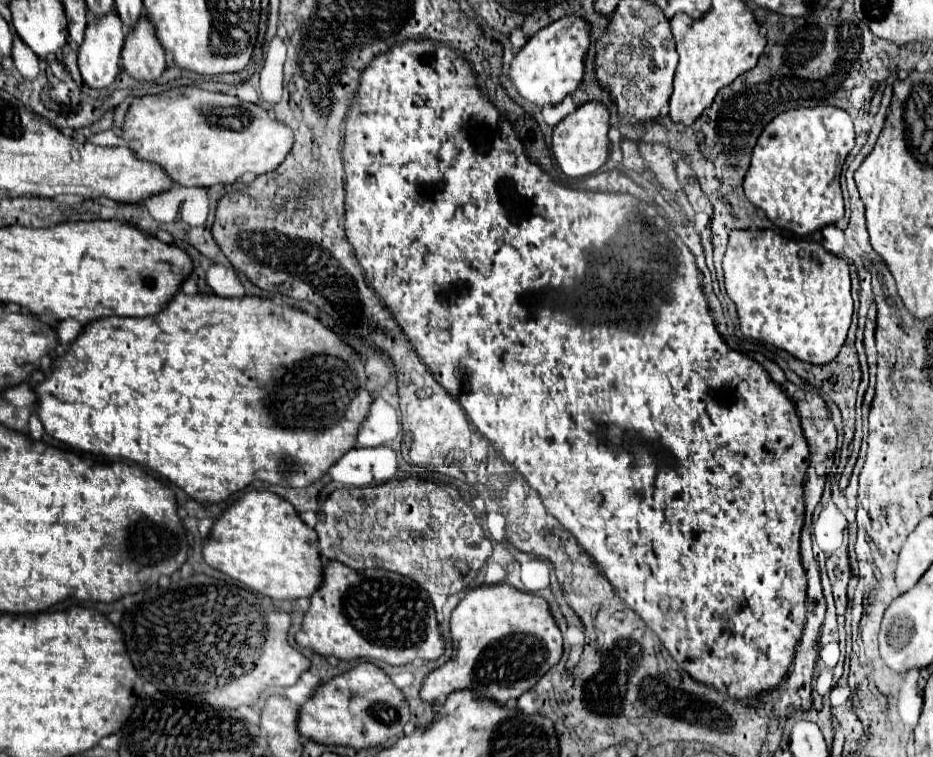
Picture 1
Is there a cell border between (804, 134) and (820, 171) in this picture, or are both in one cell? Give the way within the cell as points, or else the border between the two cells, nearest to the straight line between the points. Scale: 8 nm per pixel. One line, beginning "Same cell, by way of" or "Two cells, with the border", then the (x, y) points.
Same cell, by way of (817, 169)

